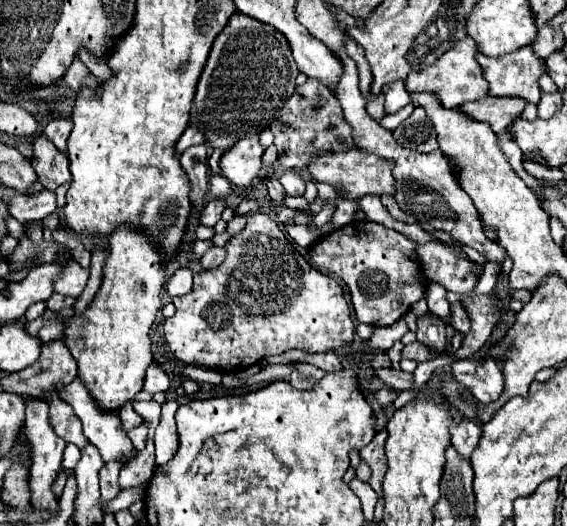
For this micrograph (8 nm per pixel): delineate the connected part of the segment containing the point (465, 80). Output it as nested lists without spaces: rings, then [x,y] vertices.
[[[465,36],[453,48],[449,48],[449,52],[445,52],[439,60],[435,60],[431,66],[427,66],[425,70],[409,74],[405,80],[405,86],[409,92],[423,92],[423,90],[435,92],[445,108],[457,108],[463,102],[483,98],[489,94],[489,86],[485,82],[485,76],[481,74],[479,62],[475,60],[477,54],[479,54],[477,42],[473,42],[471,38]]]

